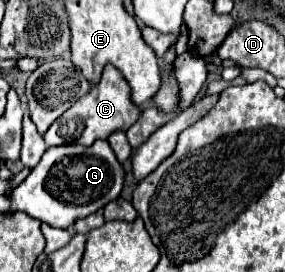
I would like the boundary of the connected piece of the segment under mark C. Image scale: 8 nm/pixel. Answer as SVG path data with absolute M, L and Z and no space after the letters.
M105 66L99 82L93 84L89 94L79 98L53 126L45 132L47 146L61 146L61 144L81 144L91 146L95 140L105 140L111 132L123 130L127 132L137 118L141 116L141 106L131 102L131 90L121 72L115 66Z

